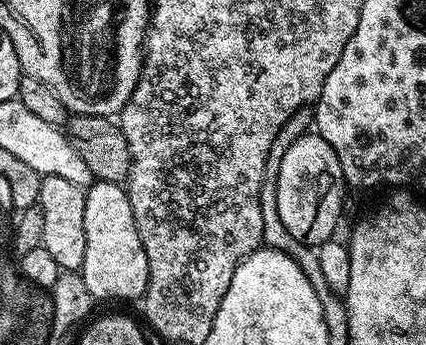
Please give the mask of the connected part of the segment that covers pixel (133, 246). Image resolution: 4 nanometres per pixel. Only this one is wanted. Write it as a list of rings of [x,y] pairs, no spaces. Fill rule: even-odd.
[[[95,179],[85,189],[84,262],[80,269],[84,286],[95,301],[134,300],[145,296],[150,271],[148,254],[140,242],[138,227],[132,214],[130,193],[121,183]]]

